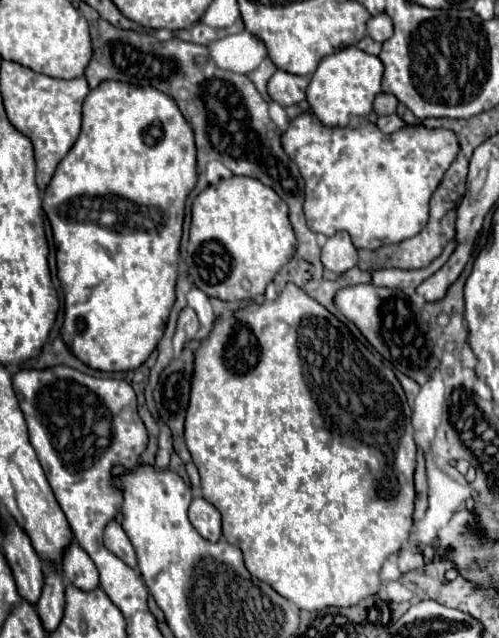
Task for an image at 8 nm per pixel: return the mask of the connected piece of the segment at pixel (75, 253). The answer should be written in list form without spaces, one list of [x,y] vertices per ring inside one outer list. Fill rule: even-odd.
[[[102,81],[96,89],[92,89],[82,107],[82,131],[68,155],[58,163],[56,173],[44,191],[44,211],[50,219],[54,241],[56,241],[56,265],[58,265],[58,279],[64,289],[64,325],[62,325],[62,339],[68,349],[86,365],[100,371],[130,371],[138,369],[148,355],[156,349],[170,309],[176,301],[176,279],[178,279],[178,259],[180,259],[180,237],[182,237],[182,221],[184,221],[184,203],[188,193],[196,187],[198,173],[196,173],[196,147],[194,147],[194,133],[190,123],[180,113],[176,101],[166,93],[154,87],[138,87],[120,81]]]

